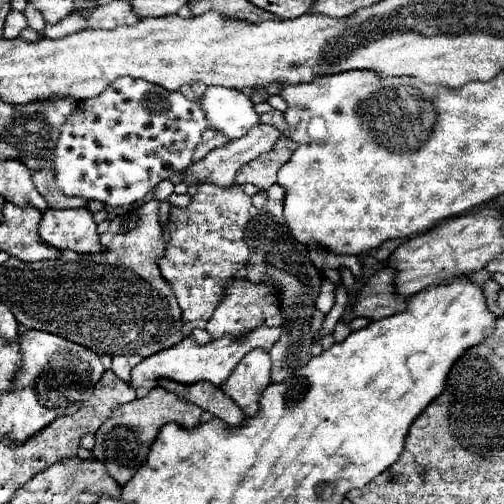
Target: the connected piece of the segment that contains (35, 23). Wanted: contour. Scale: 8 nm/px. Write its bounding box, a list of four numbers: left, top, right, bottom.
[24,4,46,32]

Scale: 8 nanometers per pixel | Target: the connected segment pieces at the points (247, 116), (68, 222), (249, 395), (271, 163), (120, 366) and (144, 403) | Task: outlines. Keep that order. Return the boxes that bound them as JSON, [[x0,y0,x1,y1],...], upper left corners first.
[[200,86,260,140],[38,208,102,254],[220,348,270,416],[234,138,296,190],[112,356,140,382],[94,388,202,486]]

